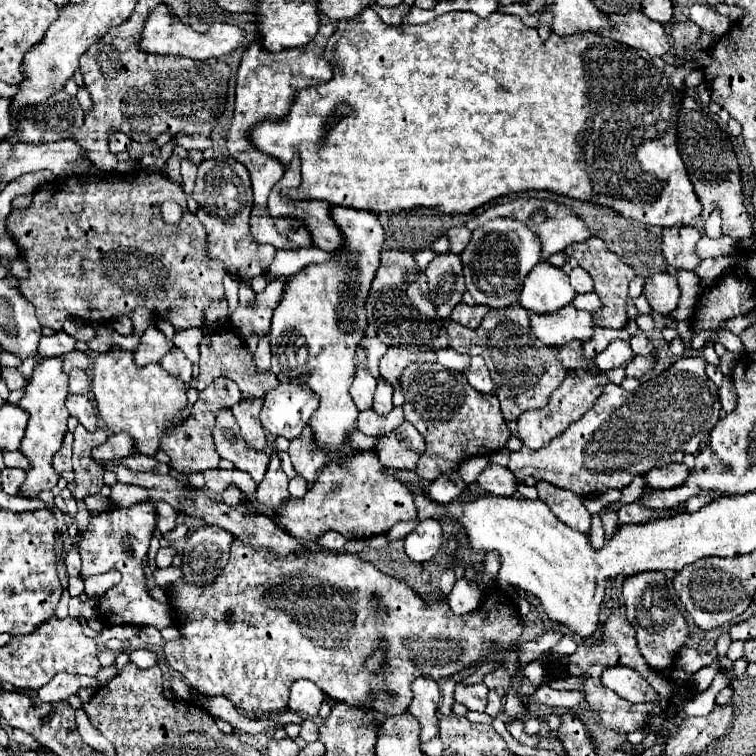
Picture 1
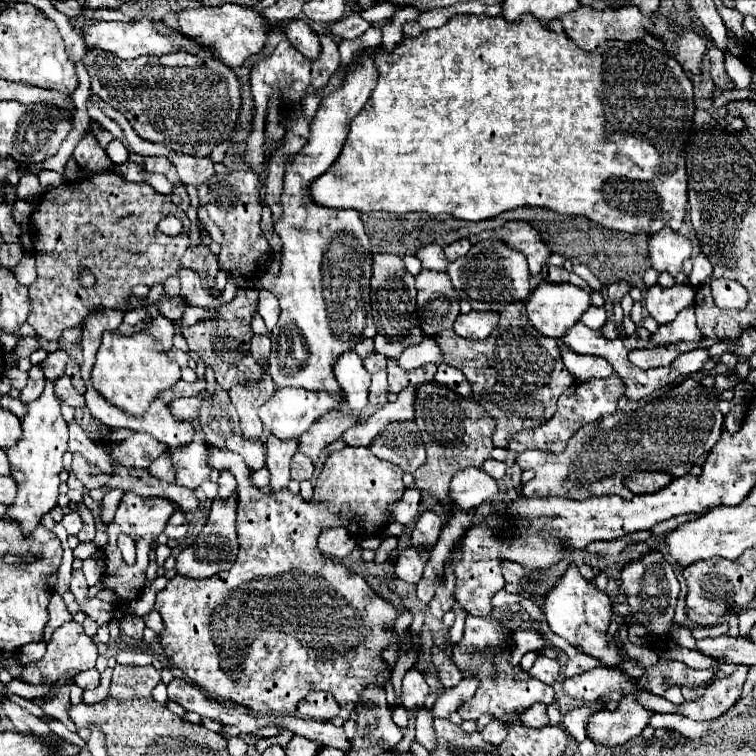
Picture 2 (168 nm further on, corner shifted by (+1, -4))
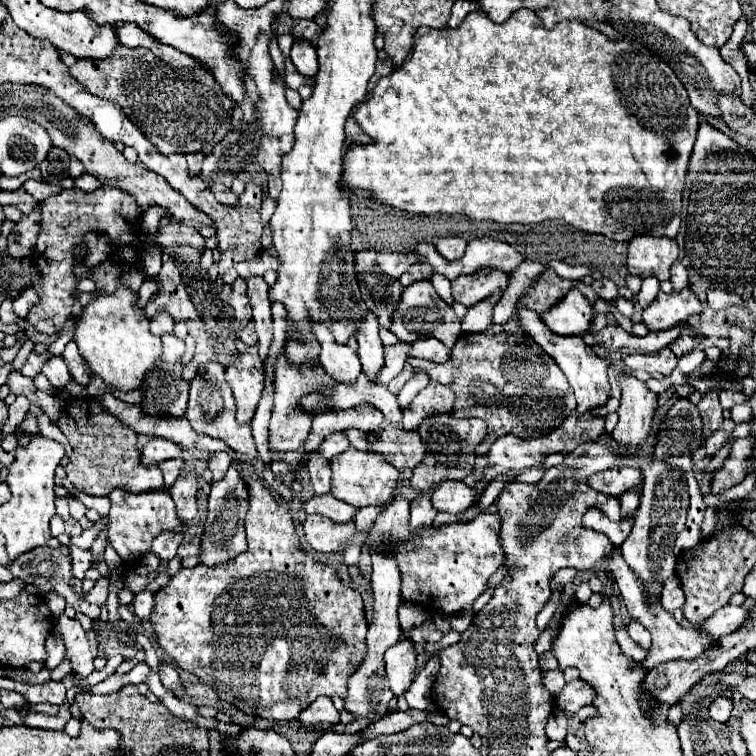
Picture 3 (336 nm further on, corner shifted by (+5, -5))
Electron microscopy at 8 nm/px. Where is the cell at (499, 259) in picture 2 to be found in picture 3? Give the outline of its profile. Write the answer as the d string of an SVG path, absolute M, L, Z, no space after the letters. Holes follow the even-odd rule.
M482 270L478 274L456 278L452 282L452 294L454 294L456 302L470 308L476 302L494 294L496 290L504 290L506 284L508 284L508 274L506 272Z

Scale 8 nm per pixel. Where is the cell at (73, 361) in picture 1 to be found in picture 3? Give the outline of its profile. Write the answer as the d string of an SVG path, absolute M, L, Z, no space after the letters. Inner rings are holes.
M30 352L26 364L22 366L20 372L26 374L26 376L30 376L30 378L34 378L34 376L40 374L40 368L42 368L42 364L44 364L48 358L50 358L48 352L42 352L42 354L38 354L38 352Z

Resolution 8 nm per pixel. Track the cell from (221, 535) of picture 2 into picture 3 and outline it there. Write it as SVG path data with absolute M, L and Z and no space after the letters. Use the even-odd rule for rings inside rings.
M230 466L226 476L218 482L212 482L212 490L208 496L208 520L202 534L202 564L218 566L224 564L238 554L246 552L246 534L244 534L244 516L248 512L248 486L240 472Z

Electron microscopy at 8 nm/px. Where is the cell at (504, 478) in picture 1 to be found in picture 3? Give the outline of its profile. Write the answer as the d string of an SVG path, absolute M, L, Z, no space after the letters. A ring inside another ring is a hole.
M442 482L434 492L432 492L432 506L440 512L452 512L460 514L474 502L474 488L466 486L464 482Z

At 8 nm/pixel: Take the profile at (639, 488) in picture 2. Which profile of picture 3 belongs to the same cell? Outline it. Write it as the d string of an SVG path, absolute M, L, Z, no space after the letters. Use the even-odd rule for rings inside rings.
M610 468L588 476L590 488L610 496L620 496L622 492L640 486L640 482L642 482L642 472L638 468Z

